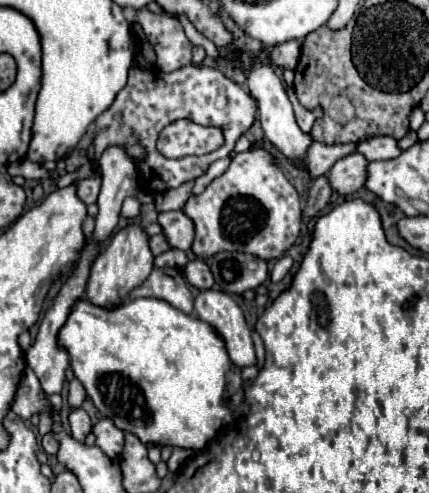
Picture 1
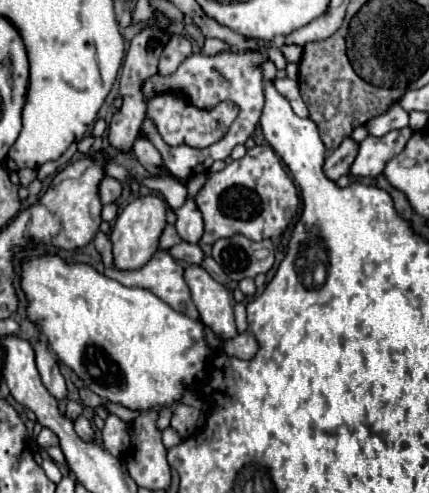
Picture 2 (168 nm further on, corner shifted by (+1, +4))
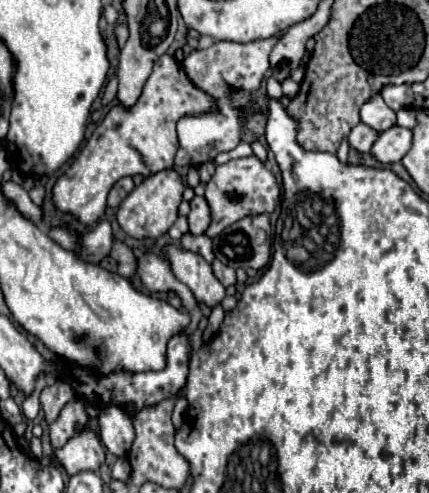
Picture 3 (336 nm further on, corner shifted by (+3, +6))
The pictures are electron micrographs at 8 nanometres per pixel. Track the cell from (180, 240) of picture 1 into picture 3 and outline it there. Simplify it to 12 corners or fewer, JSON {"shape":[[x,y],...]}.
{"shape":[[194,196],[188,214],[190,232],[204,234],[210,226],[210,206]]}

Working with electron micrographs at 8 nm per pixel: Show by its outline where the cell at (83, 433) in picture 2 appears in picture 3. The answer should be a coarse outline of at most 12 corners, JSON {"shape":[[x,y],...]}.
{"shape":[[82,430],[54,454],[76,476],[98,472],[106,458],[92,430]]}

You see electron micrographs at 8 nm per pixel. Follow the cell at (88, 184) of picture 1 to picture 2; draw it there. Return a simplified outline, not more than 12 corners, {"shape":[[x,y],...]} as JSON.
{"shape":[[102,178],[98,186],[100,202],[114,202],[122,184],[114,178]]}

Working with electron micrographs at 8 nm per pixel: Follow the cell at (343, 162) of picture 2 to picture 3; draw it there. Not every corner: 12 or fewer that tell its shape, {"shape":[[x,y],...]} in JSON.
{"shape":[[358,124],[348,134],[350,146],[358,152],[370,152],[380,132]]}

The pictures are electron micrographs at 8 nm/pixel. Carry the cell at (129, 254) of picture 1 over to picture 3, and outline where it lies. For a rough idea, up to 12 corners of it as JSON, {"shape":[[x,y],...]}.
{"shape":[[144,178],[116,218],[132,238],[158,238],[178,218],[184,180]]}

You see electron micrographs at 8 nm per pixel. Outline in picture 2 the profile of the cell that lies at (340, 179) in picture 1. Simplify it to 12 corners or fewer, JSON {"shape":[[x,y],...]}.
{"shape":[[410,128],[368,136],[350,174],[376,178],[404,150]]}

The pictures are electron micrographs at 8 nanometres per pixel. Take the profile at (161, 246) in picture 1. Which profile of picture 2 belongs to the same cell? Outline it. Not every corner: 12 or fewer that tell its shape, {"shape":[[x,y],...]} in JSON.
{"shape":[[166,226],[160,248],[168,250],[182,242],[174,226]]}

